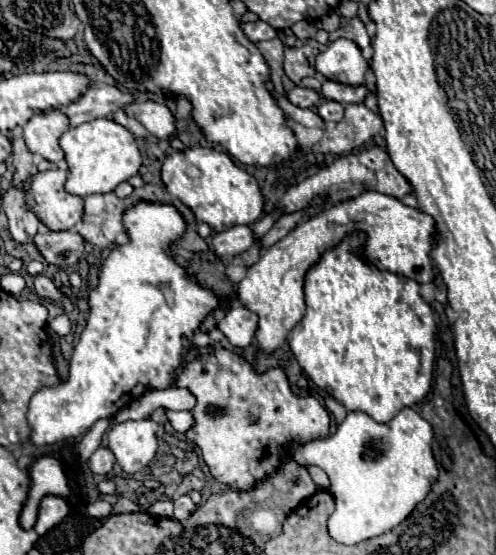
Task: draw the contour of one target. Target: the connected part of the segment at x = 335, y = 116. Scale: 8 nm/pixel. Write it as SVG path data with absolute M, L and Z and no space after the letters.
M324 100L318 108L318 114L326 122L340 122L344 118L344 106L340 102L334 102L334 100Z

